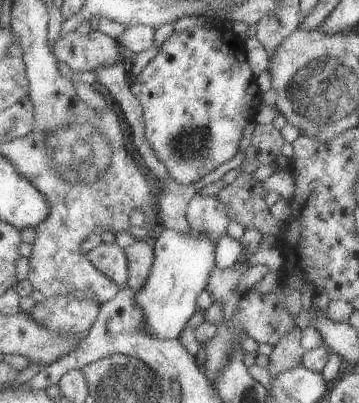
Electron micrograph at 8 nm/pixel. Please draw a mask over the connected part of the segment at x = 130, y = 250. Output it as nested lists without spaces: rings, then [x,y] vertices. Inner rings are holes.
[[[144,238],[137,240],[126,249],[127,257],[129,258],[129,284],[136,293],[147,284],[151,270],[155,261],[154,246],[152,240]]]

